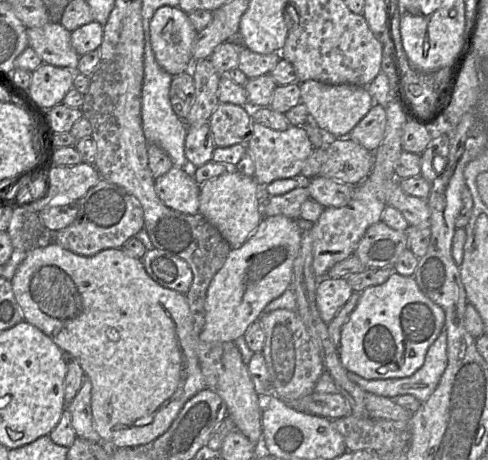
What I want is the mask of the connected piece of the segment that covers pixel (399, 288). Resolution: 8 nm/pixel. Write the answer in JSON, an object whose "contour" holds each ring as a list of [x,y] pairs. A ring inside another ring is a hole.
{"contour":[[[394,272],[385,283],[361,292],[357,306],[342,327],[339,357],[347,371],[367,380],[410,377],[422,367],[429,347],[444,327],[444,310],[420,290],[415,278]]]}

